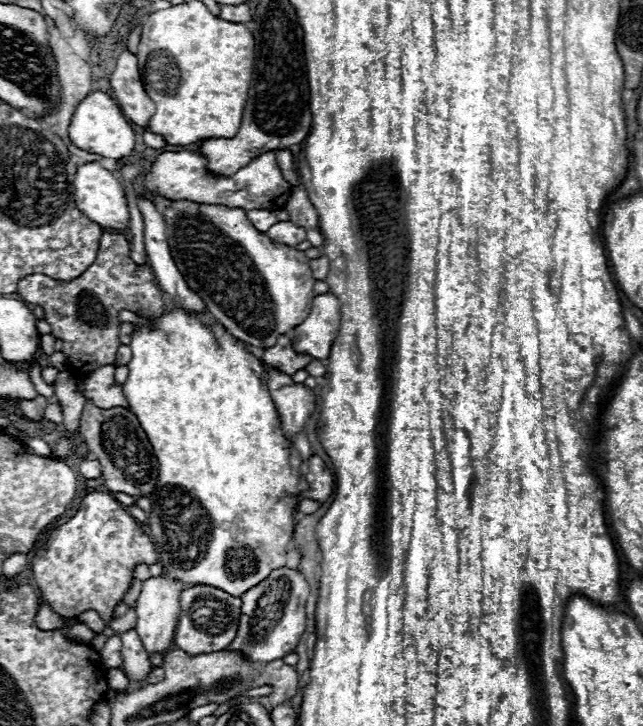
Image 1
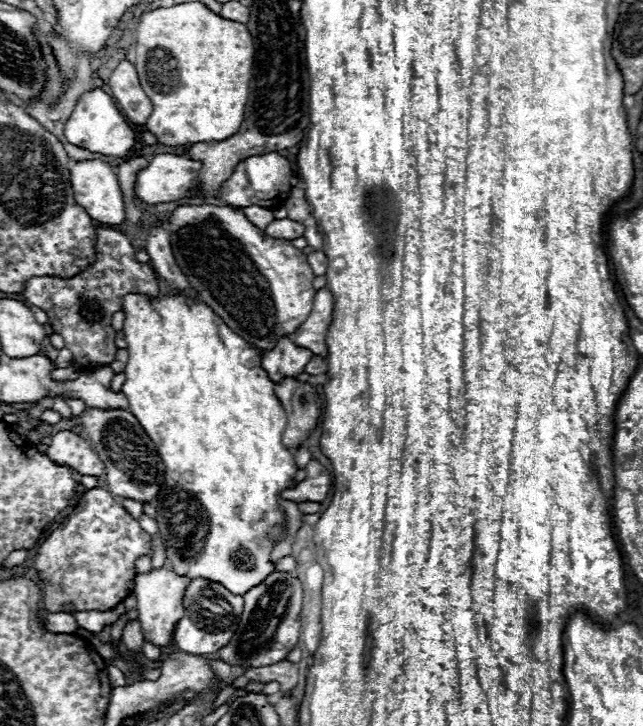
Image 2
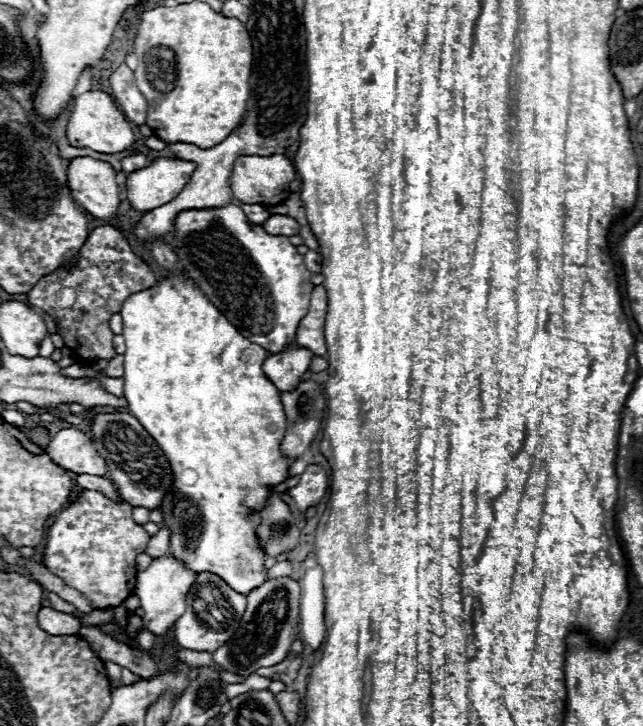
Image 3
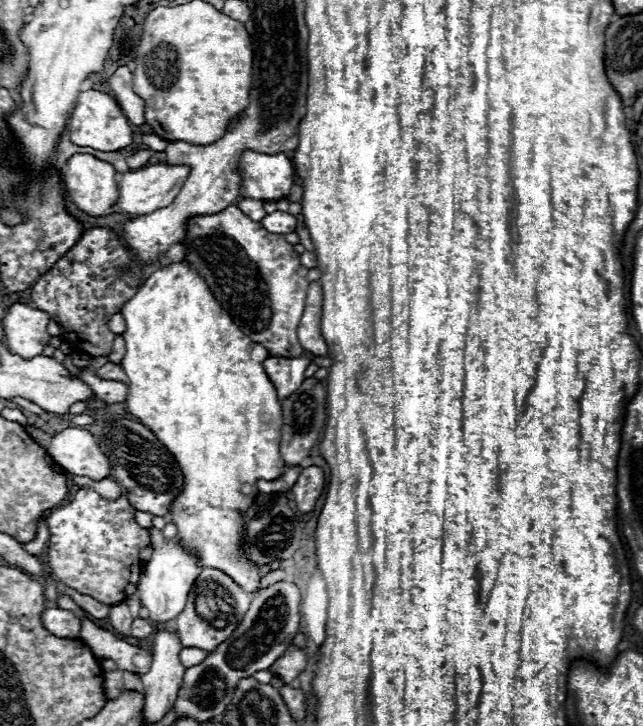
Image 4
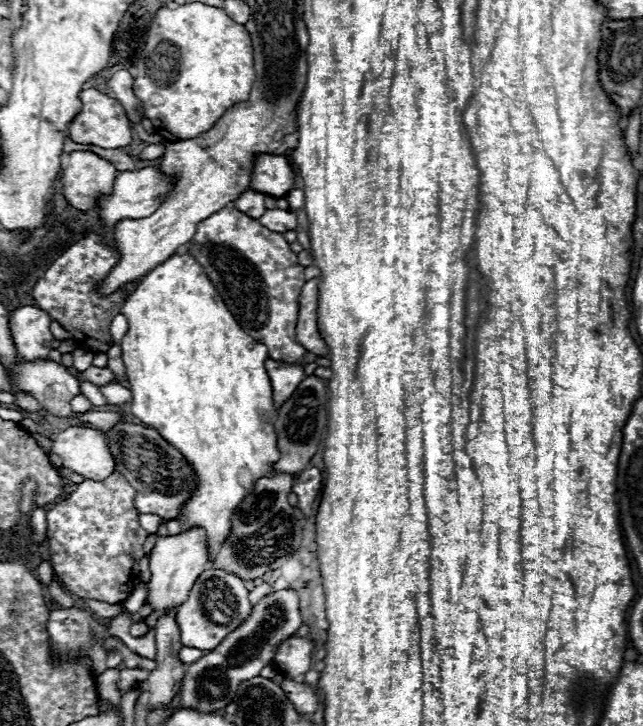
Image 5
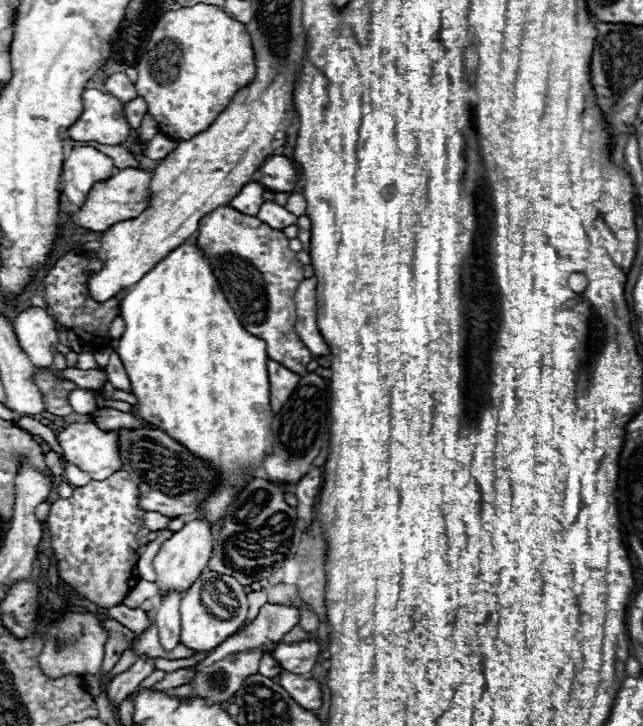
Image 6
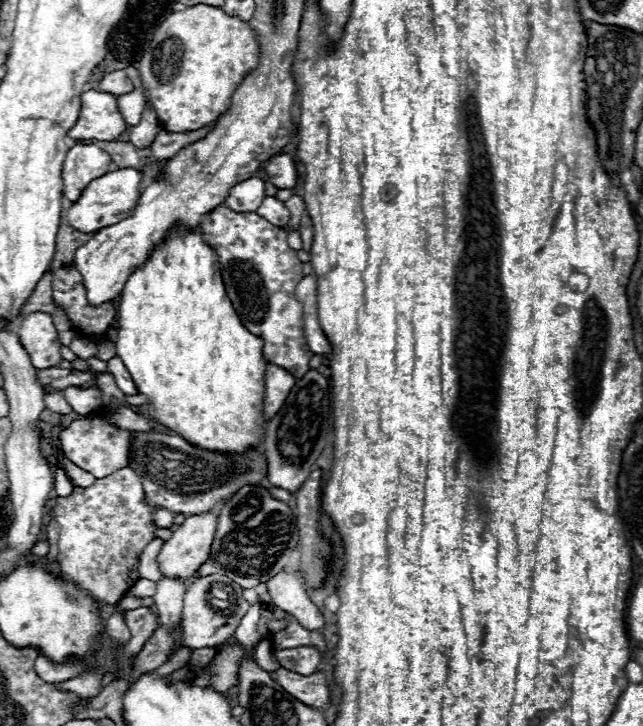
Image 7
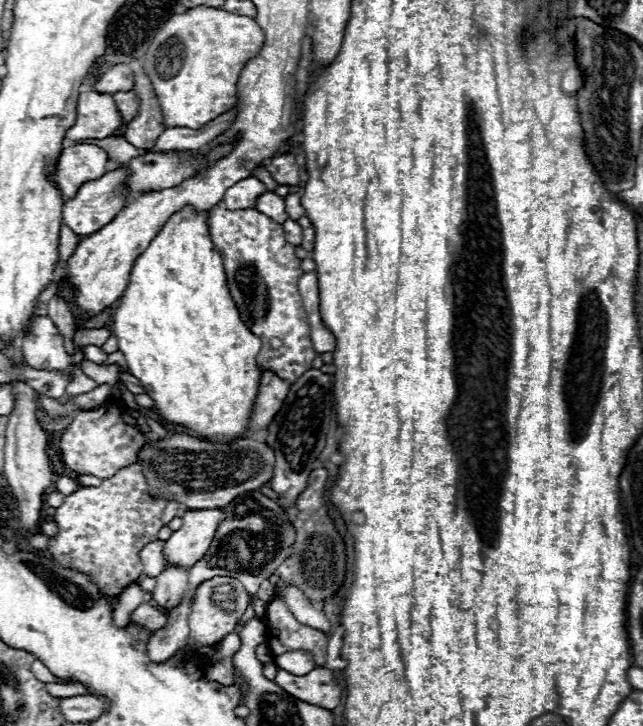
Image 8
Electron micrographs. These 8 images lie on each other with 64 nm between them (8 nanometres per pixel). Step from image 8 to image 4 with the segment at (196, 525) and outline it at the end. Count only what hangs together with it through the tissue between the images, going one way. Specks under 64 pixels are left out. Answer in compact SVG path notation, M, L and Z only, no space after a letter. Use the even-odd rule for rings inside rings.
M152 528L150 530L150 538L152 538L156 550L152 552L152 558L150 558L148 566L146 566L146 570L140 576L136 594L140 596L140 604L144 608L148 608L148 612L150 612L148 620L152 624L160 626L160 624L166 624L166 622L174 620L184 610L188 592L192 590L192 586L194 586L198 574L202 572L202 568L196 566L196 560L190 554L186 554L178 546L176 540L164 542L164 538L162 538L162 534L160 534L158 528Z

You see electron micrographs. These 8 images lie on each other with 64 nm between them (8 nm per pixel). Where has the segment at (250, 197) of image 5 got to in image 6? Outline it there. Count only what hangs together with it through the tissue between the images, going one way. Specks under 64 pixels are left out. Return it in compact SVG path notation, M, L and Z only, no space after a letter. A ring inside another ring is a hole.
M254 180L240 190L240 194L230 202L230 206L234 206L242 214L256 216L260 212L260 206L264 204L262 194L264 194L264 188Z

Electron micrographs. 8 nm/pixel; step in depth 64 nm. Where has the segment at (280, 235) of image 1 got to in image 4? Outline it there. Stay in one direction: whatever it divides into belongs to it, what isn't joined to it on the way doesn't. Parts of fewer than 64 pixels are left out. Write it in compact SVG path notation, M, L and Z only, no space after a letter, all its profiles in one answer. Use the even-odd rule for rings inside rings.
M272 212L272 214L266 214L266 218L262 220L262 226L272 234L290 234L290 232L296 232L296 218L286 212Z

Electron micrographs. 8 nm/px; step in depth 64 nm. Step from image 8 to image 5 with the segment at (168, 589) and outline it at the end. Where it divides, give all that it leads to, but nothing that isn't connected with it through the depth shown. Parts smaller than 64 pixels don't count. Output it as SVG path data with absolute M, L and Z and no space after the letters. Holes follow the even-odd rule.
M170 612L160 616L156 624L156 668L146 678L150 708L168 706L172 704L172 698L178 694L184 678L184 664L178 658L180 648L180 630L174 614Z

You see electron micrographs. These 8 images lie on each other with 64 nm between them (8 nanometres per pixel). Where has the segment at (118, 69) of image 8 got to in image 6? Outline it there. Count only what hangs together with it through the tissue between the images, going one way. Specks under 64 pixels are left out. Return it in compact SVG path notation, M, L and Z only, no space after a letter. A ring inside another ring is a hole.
M118 72L118 74L112 74L108 80L106 80L106 90L110 94L114 94L122 104L130 102L136 98L136 88L134 84L128 80L128 76L124 72Z

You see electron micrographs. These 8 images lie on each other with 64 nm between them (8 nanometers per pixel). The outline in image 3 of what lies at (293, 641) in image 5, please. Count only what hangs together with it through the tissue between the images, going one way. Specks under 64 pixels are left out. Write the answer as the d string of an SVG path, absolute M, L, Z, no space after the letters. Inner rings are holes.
M292 654L286 656L286 660L282 660L280 664L276 666L270 666L270 668L260 668L256 670L256 674L260 676L266 676L270 680L280 680L284 684L292 684L298 676L298 670L300 670L300 664L302 664L302 658L294 658Z

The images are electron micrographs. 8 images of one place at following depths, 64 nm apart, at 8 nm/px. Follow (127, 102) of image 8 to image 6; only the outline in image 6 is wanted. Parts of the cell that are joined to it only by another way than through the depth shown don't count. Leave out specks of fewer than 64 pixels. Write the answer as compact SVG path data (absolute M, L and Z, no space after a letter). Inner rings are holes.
M136 98L134 102L126 104L124 110L126 110L126 120L130 122L130 126L132 126L134 130L138 130L140 124L142 124L142 116L144 116L146 110L148 110L148 108L146 108L146 102L142 102L142 98Z

